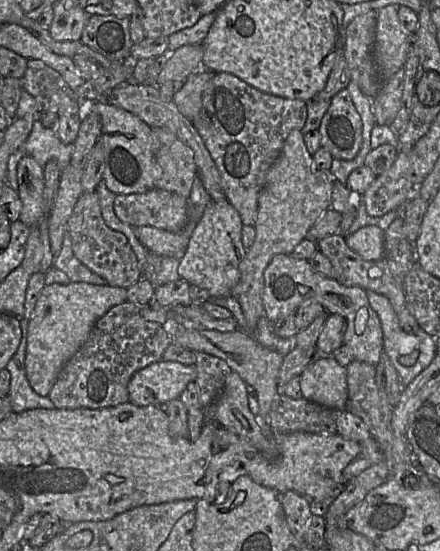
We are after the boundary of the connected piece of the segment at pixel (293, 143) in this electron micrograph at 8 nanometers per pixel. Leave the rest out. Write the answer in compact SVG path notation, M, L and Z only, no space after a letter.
M292 130L280 155L267 172L264 187L258 197L258 215L254 225L255 240L247 249L239 265L240 280L231 296L239 302L252 336L259 319L265 316L263 308L264 271L278 254L292 254L295 247L306 238L311 226L329 208L332 191L330 171L319 170L309 154L301 130Z

